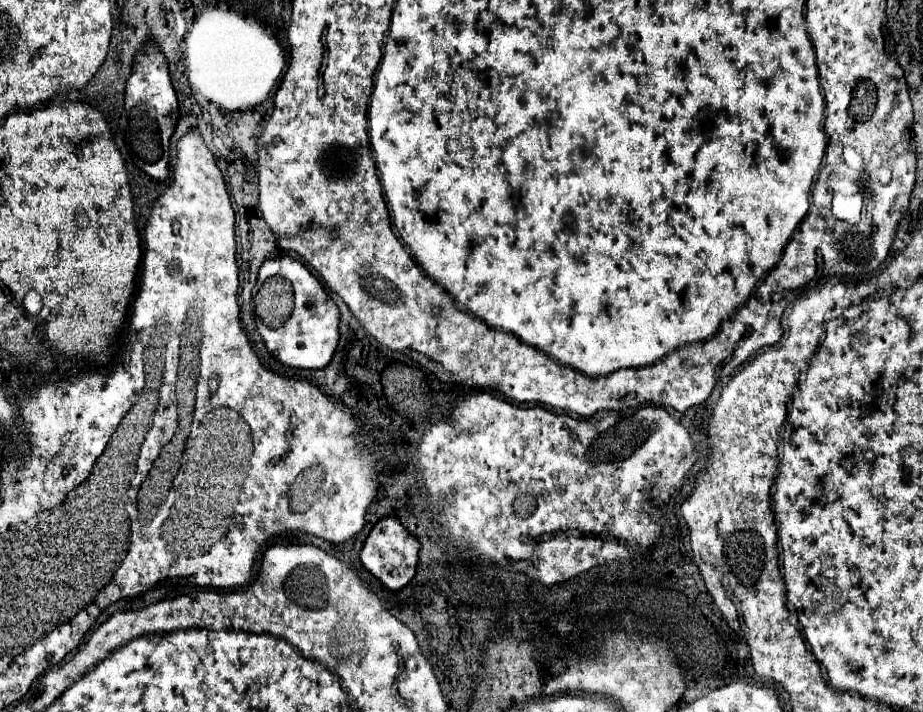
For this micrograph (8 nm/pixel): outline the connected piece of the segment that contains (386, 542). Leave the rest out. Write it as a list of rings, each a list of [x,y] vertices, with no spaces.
[[[383,518],[373,526],[371,534],[367,536],[365,546],[361,550],[361,562],[385,588],[395,592],[413,580],[417,566],[417,552],[419,542],[401,526],[401,522],[397,518]]]

